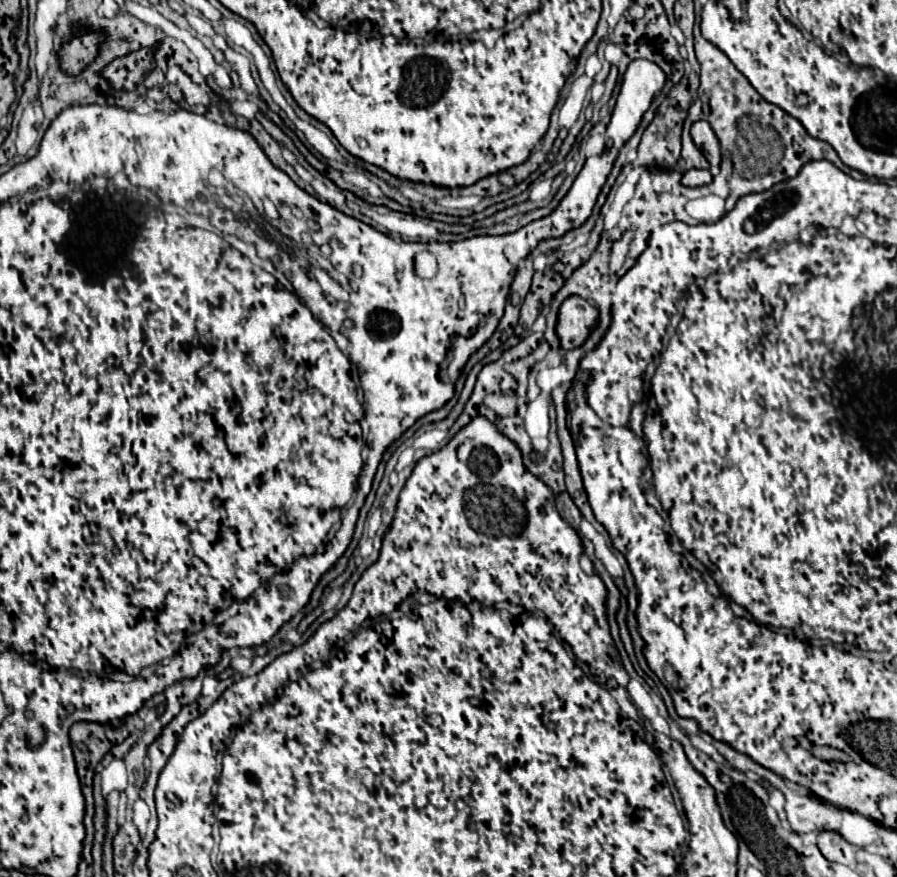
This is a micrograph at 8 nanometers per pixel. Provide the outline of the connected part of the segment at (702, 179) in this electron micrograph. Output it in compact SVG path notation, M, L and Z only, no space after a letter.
M689 169L681 183L687 187L701 187L701 185L709 185L713 181L713 175L707 169Z

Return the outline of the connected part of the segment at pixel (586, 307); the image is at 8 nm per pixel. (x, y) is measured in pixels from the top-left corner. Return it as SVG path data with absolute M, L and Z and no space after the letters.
M569 297L559 309L557 319L557 335L561 339L561 347L565 351L577 349L589 339L589 329L597 325L599 309L583 297Z

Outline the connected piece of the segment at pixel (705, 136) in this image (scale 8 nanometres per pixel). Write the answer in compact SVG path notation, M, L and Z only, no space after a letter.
M707 121L693 123L691 137L693 137L697 149L707 157L707 161L711 165L719 165L721 163L721 145L719 145L719 139L715 137L711 125L707 125Z

